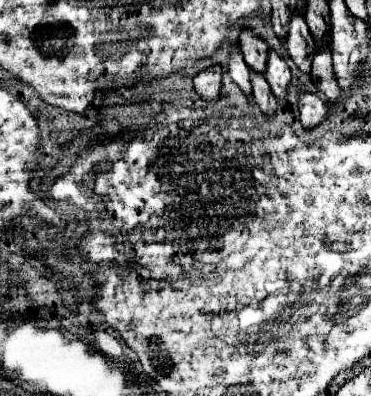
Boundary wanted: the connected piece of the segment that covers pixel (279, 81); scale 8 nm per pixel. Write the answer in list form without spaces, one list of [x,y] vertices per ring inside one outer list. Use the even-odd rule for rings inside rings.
[[[269,49],[265,79],[267,79],[271,91],[273,91],[273,95],[277,99],[281,99],[281,97],[287,95],[287,85],[291,81],[291,71],[289,71],[285,59],[275,49]]]

